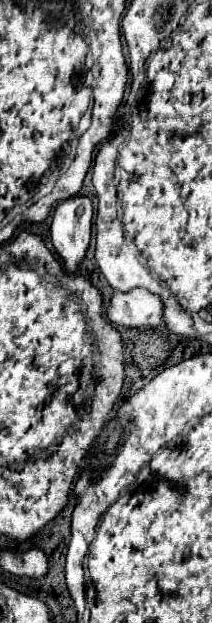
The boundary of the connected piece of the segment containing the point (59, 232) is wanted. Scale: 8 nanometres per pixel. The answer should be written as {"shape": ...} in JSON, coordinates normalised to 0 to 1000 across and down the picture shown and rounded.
{"shape":[[[335,316],[269,329],[241,358],[241,384],[316,438],[363,438],[429,387],[429,316]]]}

